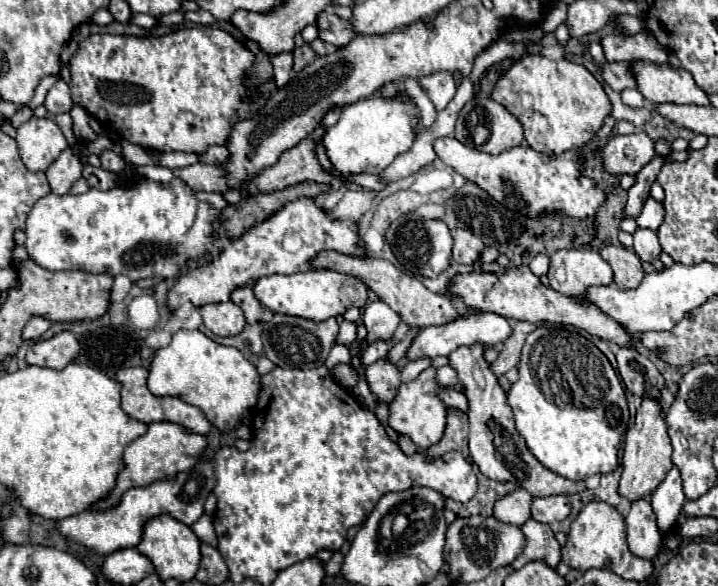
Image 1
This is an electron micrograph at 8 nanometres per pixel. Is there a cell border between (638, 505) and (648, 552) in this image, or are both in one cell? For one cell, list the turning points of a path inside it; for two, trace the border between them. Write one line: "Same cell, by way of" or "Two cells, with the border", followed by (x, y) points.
Same cell, by way of (638, 519), (649, 531)

